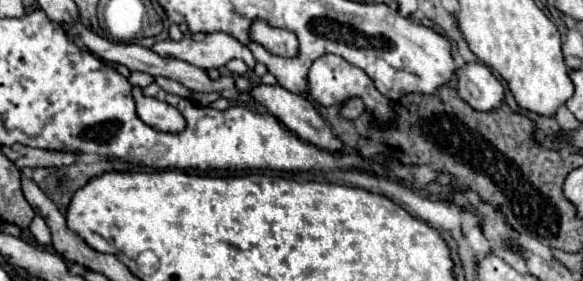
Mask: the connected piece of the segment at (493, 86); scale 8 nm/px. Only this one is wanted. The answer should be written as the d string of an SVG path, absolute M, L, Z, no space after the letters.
M467 63L455 73L459 97L479 111L491 111L503 103L503 85L483 63Z

